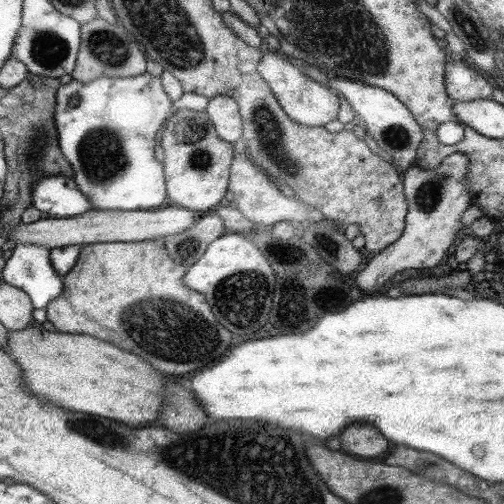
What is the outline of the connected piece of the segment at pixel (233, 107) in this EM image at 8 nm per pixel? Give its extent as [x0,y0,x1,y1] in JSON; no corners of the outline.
[204,96,243,143]

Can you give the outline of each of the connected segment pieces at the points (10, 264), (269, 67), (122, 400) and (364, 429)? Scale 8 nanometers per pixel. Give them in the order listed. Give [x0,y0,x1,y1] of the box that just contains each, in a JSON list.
[[1,244,62,308],[256,49,339,127],[7,322,165,427],[343,426,387,458]]

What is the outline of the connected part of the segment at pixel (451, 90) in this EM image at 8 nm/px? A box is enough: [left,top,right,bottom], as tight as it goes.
[444,58,491,101]

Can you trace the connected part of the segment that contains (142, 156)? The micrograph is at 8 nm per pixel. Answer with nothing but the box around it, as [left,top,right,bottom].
[53,73,170,211]

